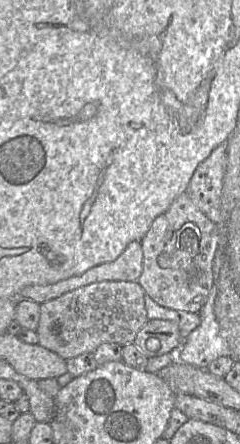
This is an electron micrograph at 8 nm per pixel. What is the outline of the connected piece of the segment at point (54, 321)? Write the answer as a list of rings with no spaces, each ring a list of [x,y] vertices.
[[[101,281],[82,286],[40,304],[40,319],[35,330],[38,343],[65,360],[83,353],[94,353],[103,343],[126,345],[133,343],[137,333],[147,323],[145,291],[137,281]]]

